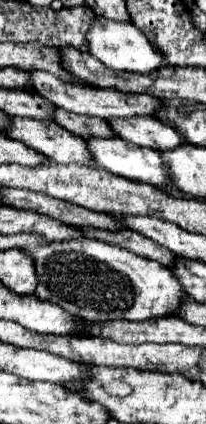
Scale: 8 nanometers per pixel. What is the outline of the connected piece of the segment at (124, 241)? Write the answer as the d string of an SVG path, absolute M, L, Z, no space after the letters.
M82 229L82 233L86 237L94 237L94 239L106 241L106 243L120 245L120 247L124 247L124 249L136 253L136 255L158 261L164 267L170 267L172 261L174 261L174 253L170 249L166 249L166 247L162 247L162 245L150 241L148 237L134 233L130 229L122 229L122 231L114 231L114 233L108 233L108 231L102 231L102 229Z

